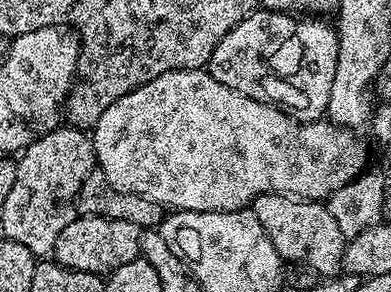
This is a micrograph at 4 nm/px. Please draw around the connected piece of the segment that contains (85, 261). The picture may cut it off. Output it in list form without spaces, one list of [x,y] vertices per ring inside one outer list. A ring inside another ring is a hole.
[[[92,214],[77,216],[62,230],[61,236],[57,236],[53,258],[65,268],[106,276],[121,268],[121,264],[129,264],[129,260],[140,257],[142,235],[141,227],[129,224],[129,220],[113,220]]]

